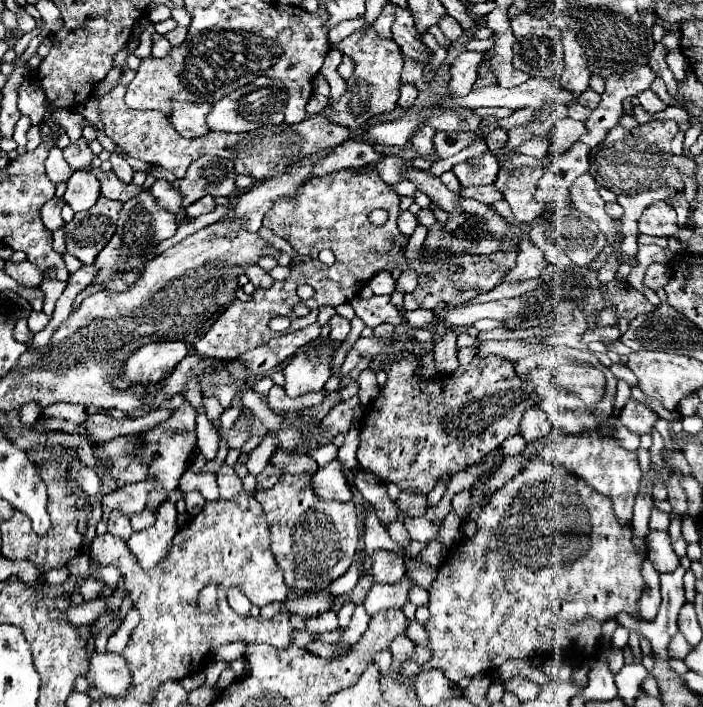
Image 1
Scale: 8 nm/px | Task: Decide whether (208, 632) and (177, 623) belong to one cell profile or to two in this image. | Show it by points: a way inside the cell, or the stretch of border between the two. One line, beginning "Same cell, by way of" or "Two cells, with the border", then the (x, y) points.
Same cell, by way of (207, 633)

